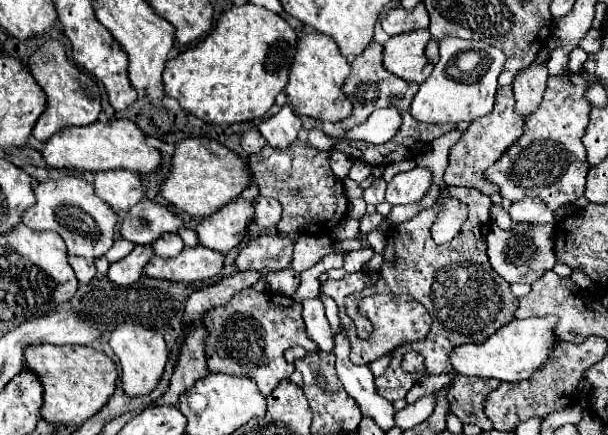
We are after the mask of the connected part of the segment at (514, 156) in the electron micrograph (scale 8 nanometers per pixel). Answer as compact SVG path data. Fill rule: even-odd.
M580 74L550 76L540 108L526 118L524 134L502 158L486 170L486 178L500 186L500 194L510 202L522 198L540 198L550 210L576 202L584 196L588 162L582 144L584 130L590 120L592 104L586 100L588 82Z

